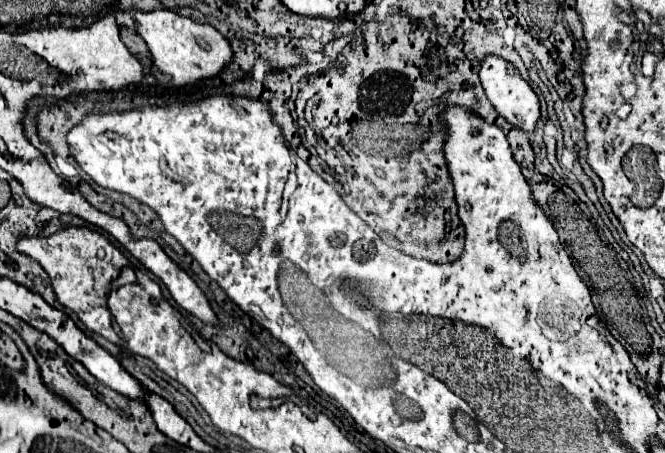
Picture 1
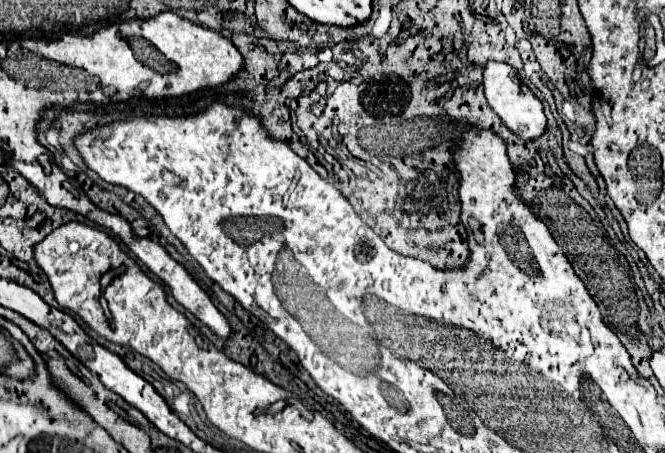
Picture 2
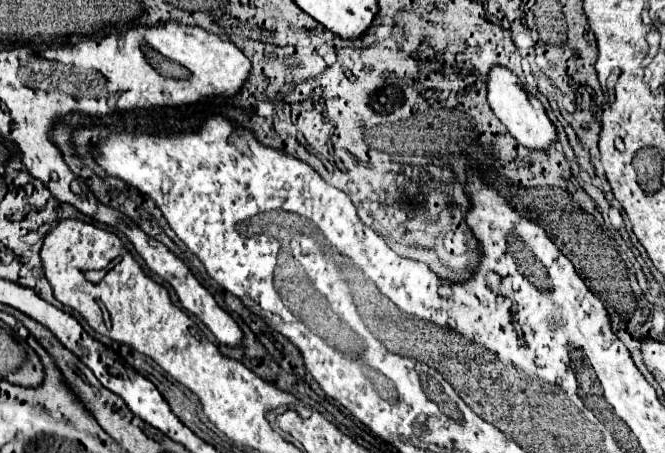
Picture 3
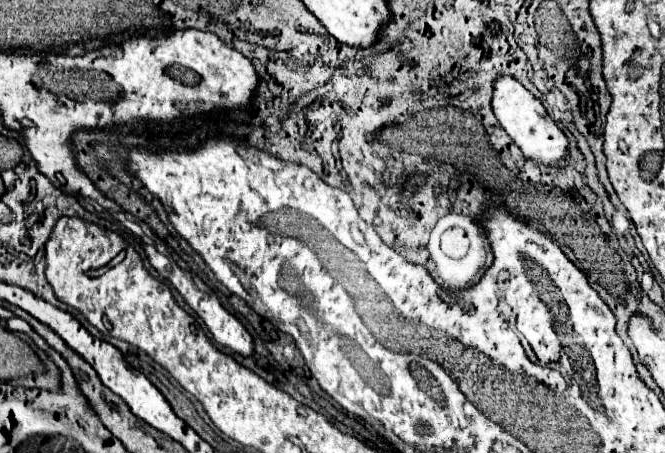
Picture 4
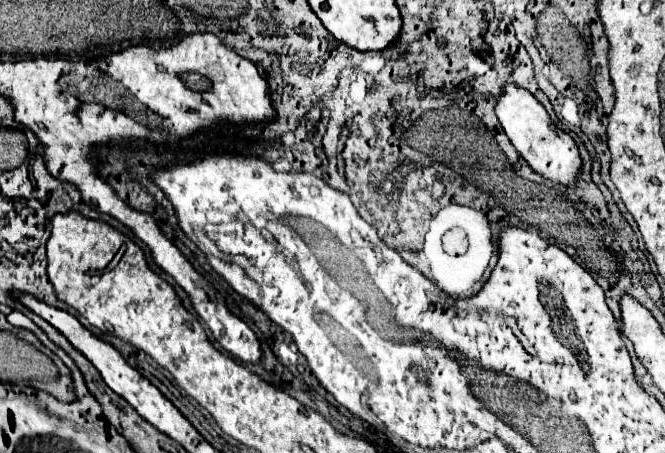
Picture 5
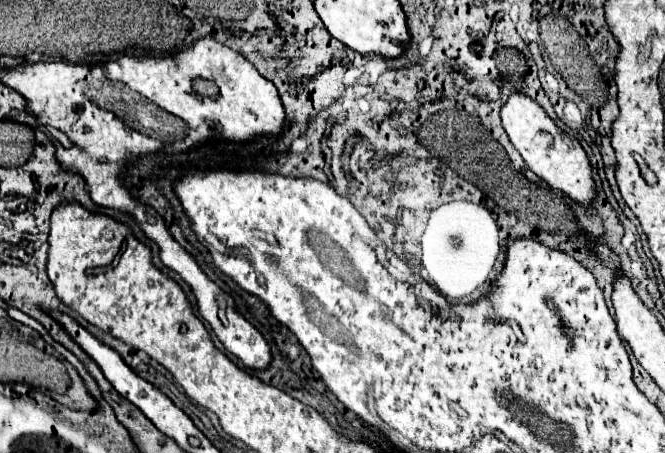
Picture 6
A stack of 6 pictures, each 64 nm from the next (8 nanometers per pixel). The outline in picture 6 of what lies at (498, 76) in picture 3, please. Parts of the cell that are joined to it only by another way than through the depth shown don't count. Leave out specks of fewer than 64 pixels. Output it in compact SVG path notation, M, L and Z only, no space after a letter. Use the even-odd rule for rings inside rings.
M514 92L508 96L504 106L500 108L500 118L510 142L514 144L514 148L524 158L526 166L536 176L548 182L554 190L564 192L566 196L570 196L572 200L578 200L584 206L588 206L594 200L596 190L594 190L592 170L590 170L586 152L582 150L576 138L570 138L566 132L562 132L554 124L554 120L544 112L544 108L538 102L534 102L530 96L522 92Z

